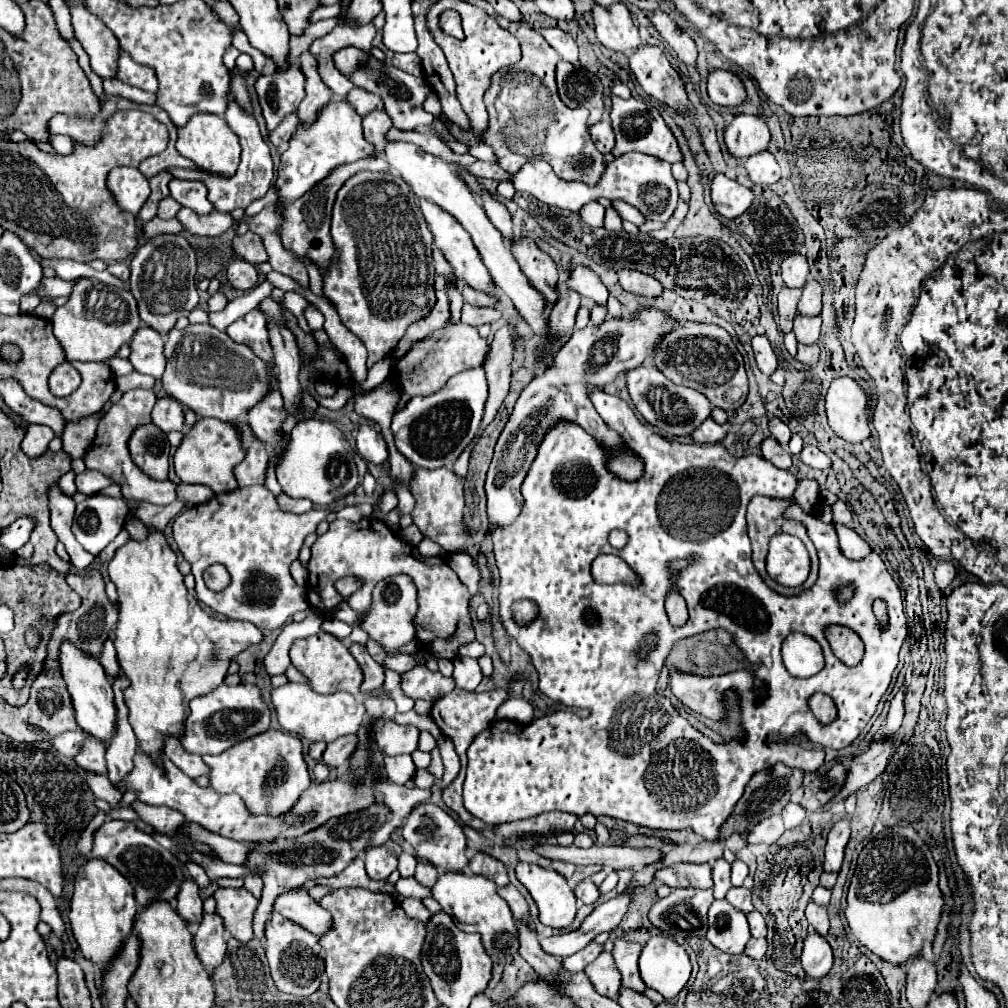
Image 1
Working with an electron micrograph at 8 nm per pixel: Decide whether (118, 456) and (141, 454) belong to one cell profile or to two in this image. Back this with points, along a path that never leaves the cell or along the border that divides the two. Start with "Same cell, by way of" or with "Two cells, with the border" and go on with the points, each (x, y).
Two cells, with the border (151, 422), (134, 431), (128, 443), (129, 452), (131, 453), (132, 461), (144, 473), (158, 481), (168, 480)

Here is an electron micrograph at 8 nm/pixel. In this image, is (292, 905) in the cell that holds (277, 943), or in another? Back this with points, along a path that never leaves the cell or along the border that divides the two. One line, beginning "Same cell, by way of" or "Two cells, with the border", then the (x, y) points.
Two cells, with the border (275, 912), (281, 913), (290, 921), (301, 925), (319, 938)

